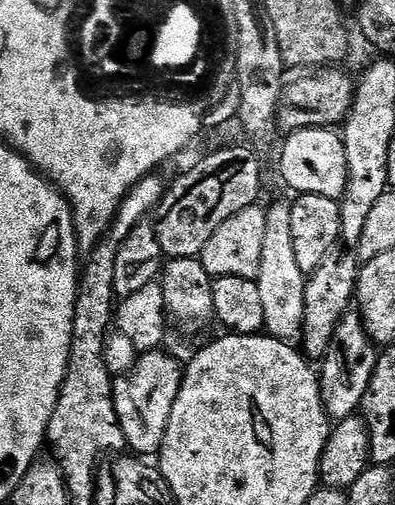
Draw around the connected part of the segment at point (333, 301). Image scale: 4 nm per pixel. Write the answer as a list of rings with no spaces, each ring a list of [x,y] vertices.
[[[333,247],[323,258],[321,265],[314,272],[308,273],[305,282],[305,305],[303,306],[303,324],[299,344],[304,355],[313,362],[325,359],[325,351],[331,342],[331,334],[339,318],[350,311],[355,300],[359,261],[356,255],[349,253],[348,256],[340,250],[340,247]]]

